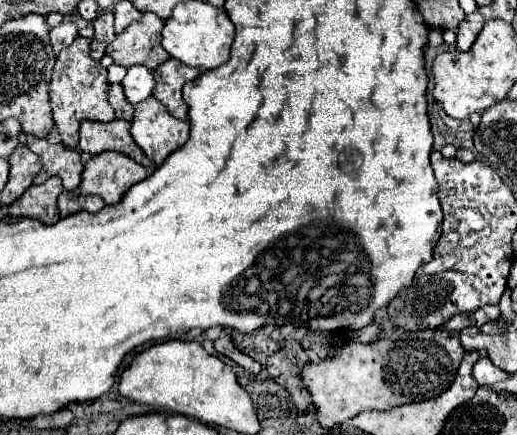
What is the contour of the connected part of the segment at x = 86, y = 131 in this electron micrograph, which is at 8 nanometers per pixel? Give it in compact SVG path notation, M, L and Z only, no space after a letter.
M113 119L109 123L81 121L79 149L83 153L91 153L91 155L97 155L103 151L119 151L119 153L125 153L127 157L135 159L137 163L141 163L145 167L151 165L147 155L133 141L129 127L131 125L125 123L125 119Z

